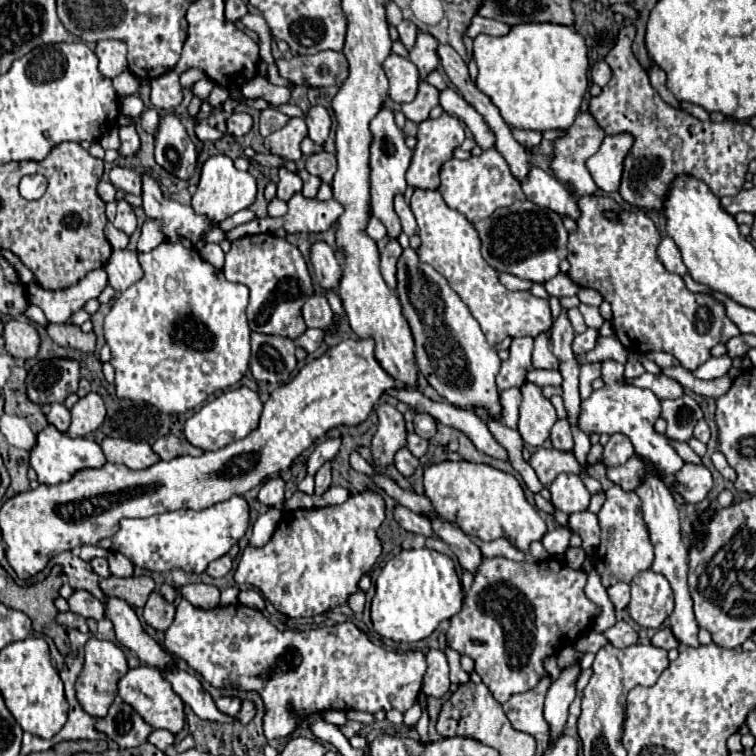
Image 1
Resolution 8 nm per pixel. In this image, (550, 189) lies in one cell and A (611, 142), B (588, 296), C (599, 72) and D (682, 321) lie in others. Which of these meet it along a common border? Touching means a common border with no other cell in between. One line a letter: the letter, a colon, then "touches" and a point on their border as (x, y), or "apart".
A: apart
B: apart
C: apart
D: touches (578, 209)

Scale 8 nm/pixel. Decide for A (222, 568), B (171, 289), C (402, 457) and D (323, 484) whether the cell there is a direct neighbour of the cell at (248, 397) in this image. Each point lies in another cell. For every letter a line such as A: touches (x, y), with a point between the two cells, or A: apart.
A: apart
B: touches (215, 395)
C: apart
D: apart

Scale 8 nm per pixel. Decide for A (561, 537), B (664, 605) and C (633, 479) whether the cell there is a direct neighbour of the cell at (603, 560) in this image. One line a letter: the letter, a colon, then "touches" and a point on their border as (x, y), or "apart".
A: apart
B: touches (639, 573)
C: touches (624, 489)

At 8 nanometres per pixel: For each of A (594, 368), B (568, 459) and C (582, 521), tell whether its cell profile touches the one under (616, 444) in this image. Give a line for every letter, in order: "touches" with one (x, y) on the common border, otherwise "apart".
A: apart
B: apart
C: apart

